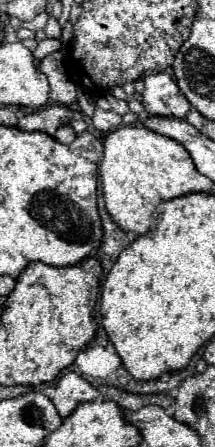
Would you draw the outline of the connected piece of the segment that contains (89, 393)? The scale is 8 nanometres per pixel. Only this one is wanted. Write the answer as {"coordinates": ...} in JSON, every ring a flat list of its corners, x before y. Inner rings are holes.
{"coordinates":[[70,371,70,373,66,373,64,377,60,377,60,381,56,383,52,403,56,405,58,415,64,419,64,417,68,417,80,403,96,401,98,397,100,397,100,393,98,393,88,381,84,381,82,375]]}

